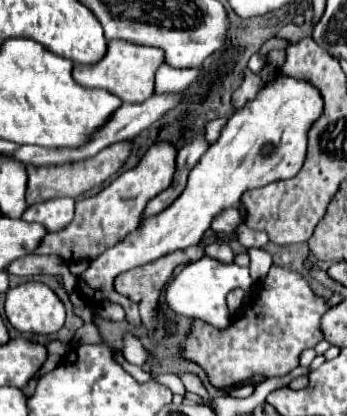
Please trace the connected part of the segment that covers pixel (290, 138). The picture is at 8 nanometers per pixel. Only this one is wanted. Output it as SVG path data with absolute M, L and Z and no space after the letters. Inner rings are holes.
M278 74L274 82L264 86L254 100L246 102L246 106L242 106L226 122L220 138L192 168L184 192L166 210L162 210L160 216L146 218L144 224L132 232L132 236L126 236L126 240L100 254L96 260L90 260L88 270L82 272L82 276L78 278L82 298L88 304L100 304L104 300L120 304L124 312L128 312L126 320L132 326L140 328L142 320L138 314L138 304L114 290L114 278L130 268L152 262L174 250L196 246L202 240L204 232L210 230L210 224L218 214L228 208L240 206L240 196L246 190L262 188L276 180L294 178L306 158L308 130L322 116L322 110L324 100L314 84L310 84L308 80ZM266 144L274 146L272 154L262 152Z

